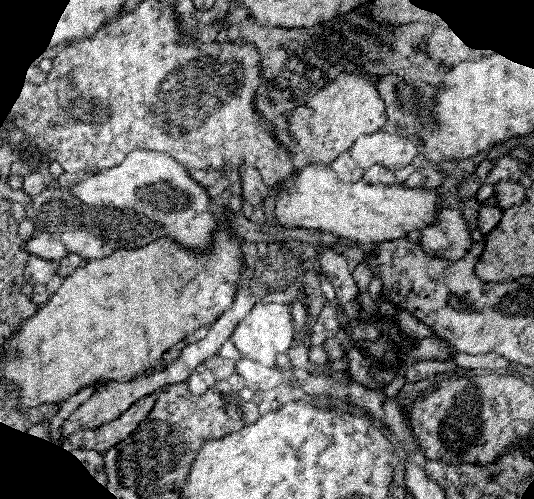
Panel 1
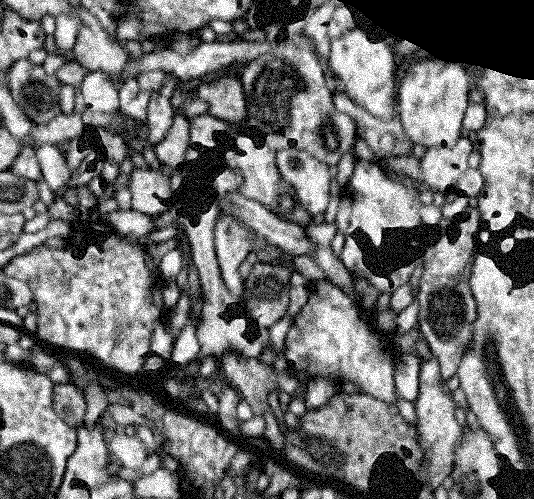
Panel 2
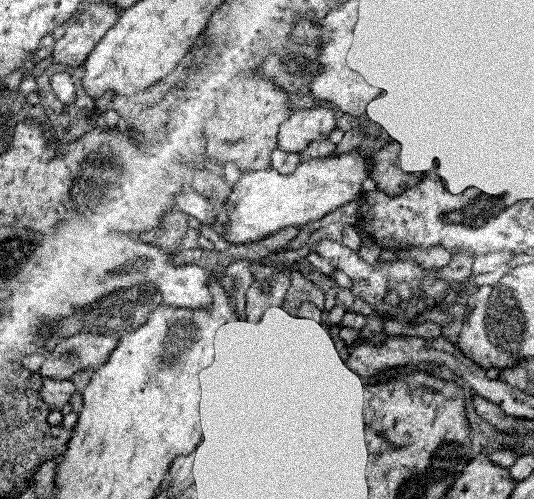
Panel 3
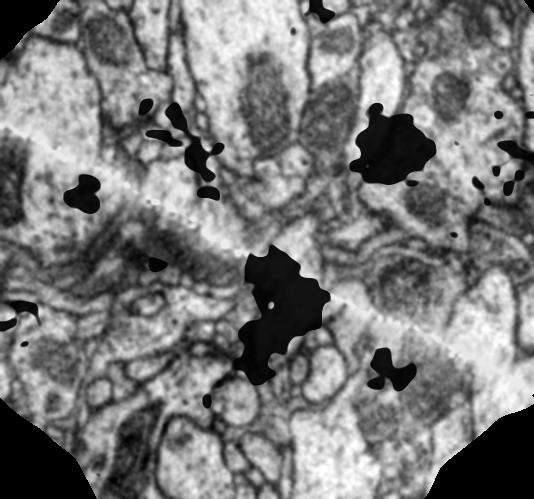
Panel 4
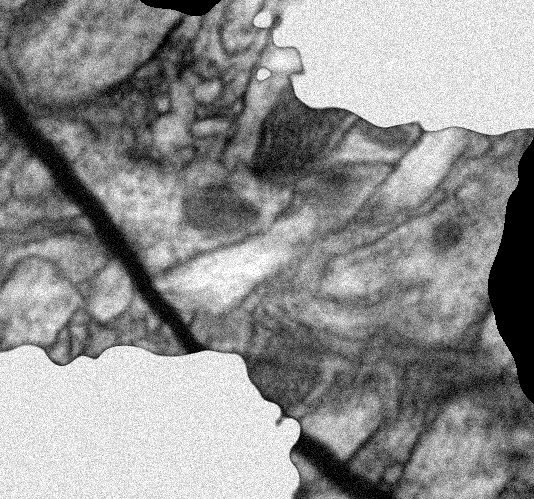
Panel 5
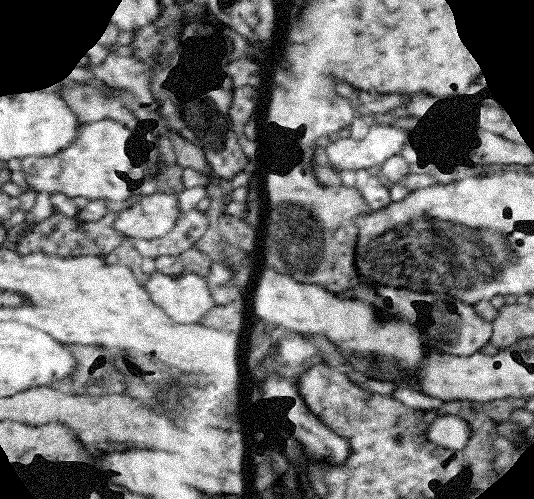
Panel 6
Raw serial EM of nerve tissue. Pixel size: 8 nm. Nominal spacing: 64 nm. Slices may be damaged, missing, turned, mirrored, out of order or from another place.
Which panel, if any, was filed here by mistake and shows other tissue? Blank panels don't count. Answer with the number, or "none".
2

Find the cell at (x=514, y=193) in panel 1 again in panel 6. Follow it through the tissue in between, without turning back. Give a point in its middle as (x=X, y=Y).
(x=3, y=205)

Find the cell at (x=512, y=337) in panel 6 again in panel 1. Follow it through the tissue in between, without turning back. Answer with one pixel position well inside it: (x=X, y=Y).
(x=37, y=270)

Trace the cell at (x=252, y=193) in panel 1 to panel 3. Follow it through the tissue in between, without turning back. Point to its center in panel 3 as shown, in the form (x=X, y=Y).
(x=193, y=203)

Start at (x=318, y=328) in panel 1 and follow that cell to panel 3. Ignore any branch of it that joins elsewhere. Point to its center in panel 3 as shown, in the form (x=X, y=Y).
(x=343, y=297)

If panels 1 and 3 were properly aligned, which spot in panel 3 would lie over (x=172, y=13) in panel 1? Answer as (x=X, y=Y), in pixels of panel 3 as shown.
(x=45, y=118)

